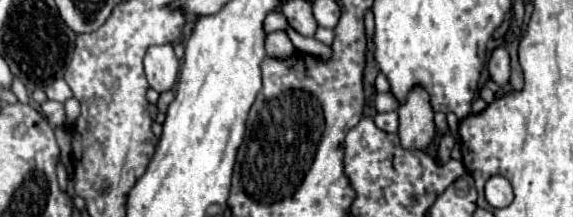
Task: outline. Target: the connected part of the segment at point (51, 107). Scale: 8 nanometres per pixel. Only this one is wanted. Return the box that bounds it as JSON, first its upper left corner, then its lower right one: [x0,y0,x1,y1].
[42,102,66,126]

